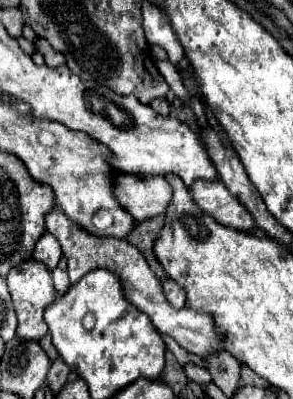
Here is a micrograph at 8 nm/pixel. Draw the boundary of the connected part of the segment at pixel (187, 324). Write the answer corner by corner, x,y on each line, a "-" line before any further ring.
54,207
46,215
46,229
48,229
48,233
52,233
58,239
58,243
62,247
62,253
68,261
68,275
70,275
72,283
80,281
80,277
84,277
86,273
90,273
94,269
108,269
120,277
122,293
124,293
126,301
130,301
134,307
138,307
142,313
146,313
160,333
174,337
180,343
180,347
184,347
188,353
202,357
202,355
222,349
222,343
218,343
218,335
214,335
214,321
210,319
210,315
202,315
202,313
190,311
190,309
174,311
166,303
166,297
162,293
162,283
158,281
158,277
154,275
150,265
146,263
140,249
136,249
134,245
130,245
124,239
108,239
108,237
88,235
78,225
70,223
70,219
66,219
62,209
58,209
58,207

